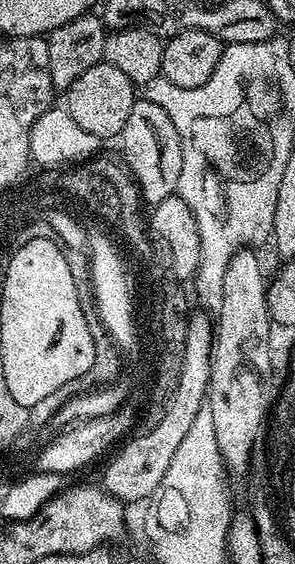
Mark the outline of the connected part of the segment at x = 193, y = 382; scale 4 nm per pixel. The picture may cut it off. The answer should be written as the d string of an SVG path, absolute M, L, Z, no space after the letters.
M188 320L185 331L184 355L180 365L180 379L176 387L166 398L167 406L163 409L163 418L148 433L122 442L123 450L112 459L103 473L101 484L107 492L113 494L121 503L127 501L143 501L154 498L159 490L161 479L165 479L165 471L169 471L169 463L173 463L173 455L177 447L181 447L181 439L189 435L189 427L193 427L193 419L204 412L207 394L211 387L211 358L215 348L215 325L212 322Z

